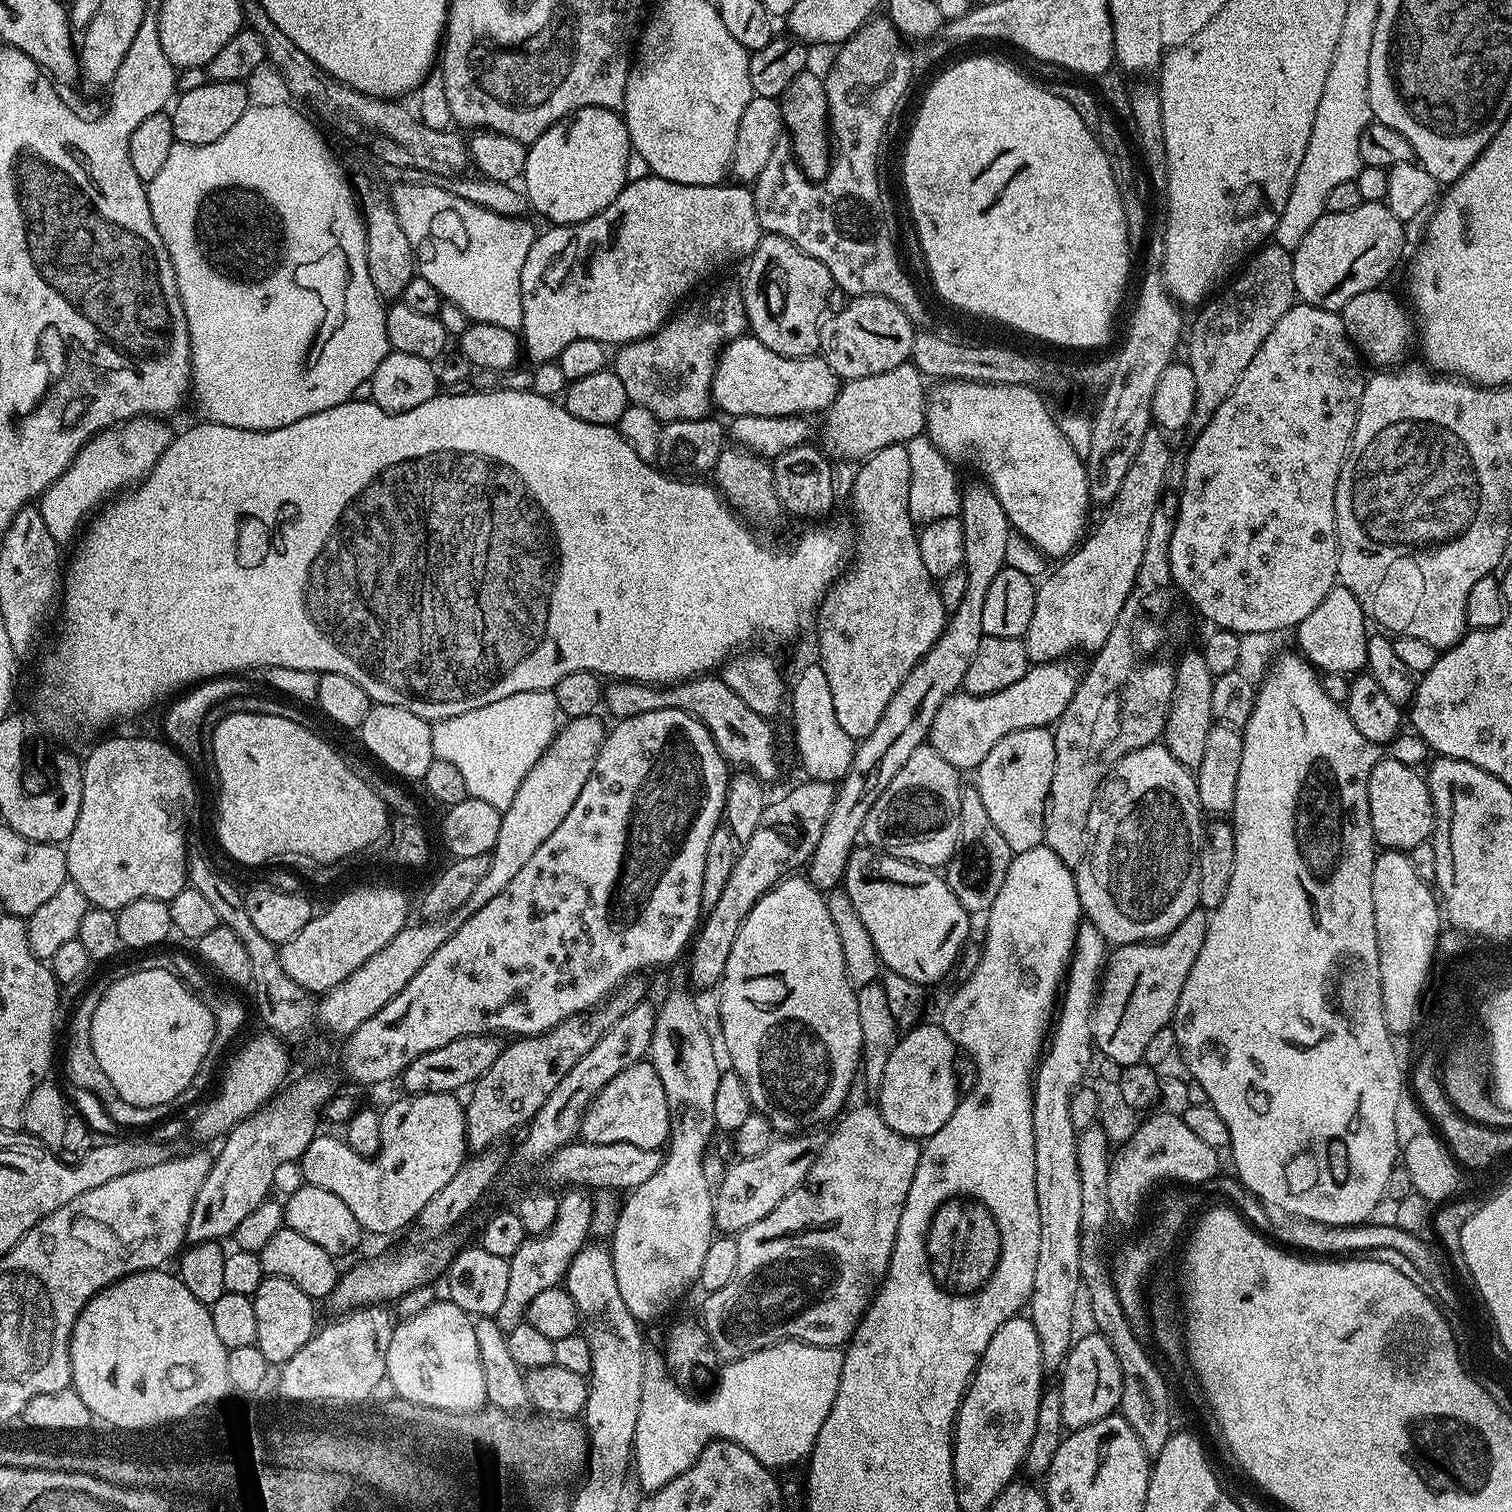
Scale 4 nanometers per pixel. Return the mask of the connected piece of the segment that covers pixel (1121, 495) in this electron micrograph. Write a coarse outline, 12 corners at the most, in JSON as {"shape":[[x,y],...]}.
{"shape":[[1156,430],[1034,598],[1033,665],[1095,654],[1142,566],[1174,452]]}

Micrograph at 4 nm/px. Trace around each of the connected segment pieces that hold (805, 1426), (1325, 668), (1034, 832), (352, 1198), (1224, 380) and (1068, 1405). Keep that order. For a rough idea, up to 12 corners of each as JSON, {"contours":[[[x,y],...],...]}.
{"contours":[[[782,1340],[725,1363],[692,1404],[645,1355],[634,1480],[712,1440],[773,1470],[807,1461],[844,1352]],[[1332,588],[1296,625],[1299,655],[1321,673],[1365,671],[1370,624]],[[1053,729],[1006,734],[975,769],[1012,853],[1044,843]],[[404,1094],[380,1112],[376,1168],[332,1168],[318,1134],[303,1183],[388,1236],[458,1174],[465,1105]],[[1261,247],[1186,332],[1196,434],[1298,300],[1289,249]],[[1105,1336],[1073,1343],[1058,1381],[1062,1422],[1120,1407],[1124,1375]]]}

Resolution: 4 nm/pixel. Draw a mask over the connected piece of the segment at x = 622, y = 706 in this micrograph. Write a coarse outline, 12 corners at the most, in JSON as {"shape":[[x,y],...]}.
{"shape":[[716,674],[682,684],[612,682],[615,719],[682,709],[725,760],[778,774],[771,724]]}

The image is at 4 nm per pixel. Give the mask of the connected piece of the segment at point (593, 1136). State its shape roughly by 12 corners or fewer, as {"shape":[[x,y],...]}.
{"shape":[[651,1062],[622,1070],[584,1112],[589,1144],[663,1149],[670,1106]]}

